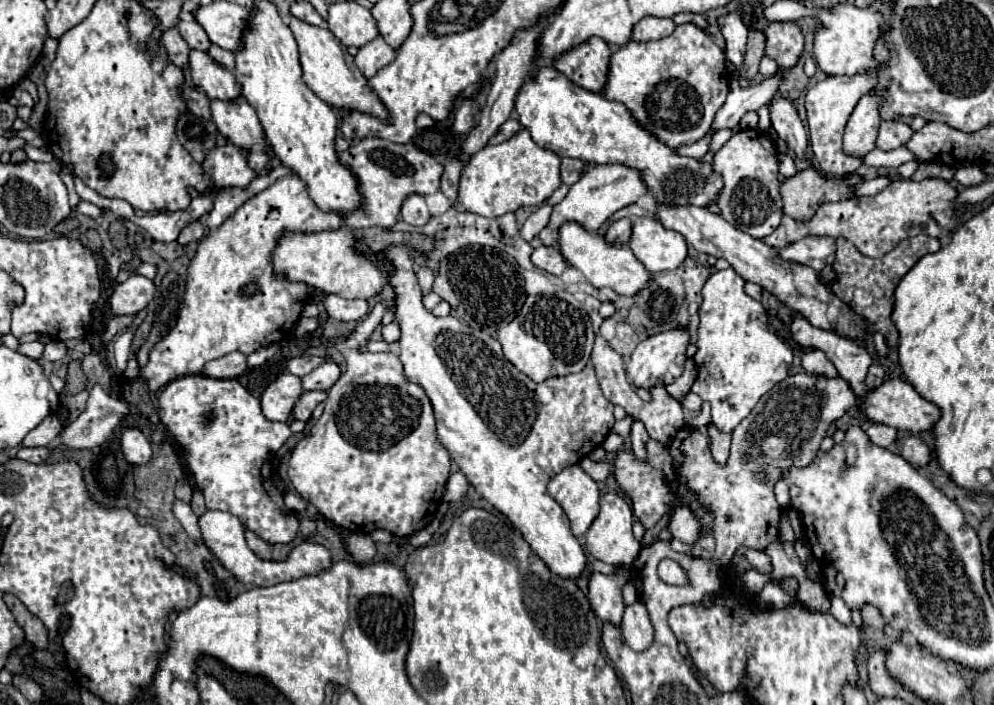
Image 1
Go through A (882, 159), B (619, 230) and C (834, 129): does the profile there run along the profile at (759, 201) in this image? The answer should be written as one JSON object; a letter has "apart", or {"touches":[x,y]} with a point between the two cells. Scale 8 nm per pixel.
{"A":"apart","B":"apart","C":"apart"}

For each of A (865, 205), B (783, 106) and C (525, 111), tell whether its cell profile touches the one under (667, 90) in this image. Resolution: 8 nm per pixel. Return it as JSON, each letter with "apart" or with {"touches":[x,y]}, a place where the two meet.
{"A":"apart","B":"apart","C":{"touches":[636,121]}}

